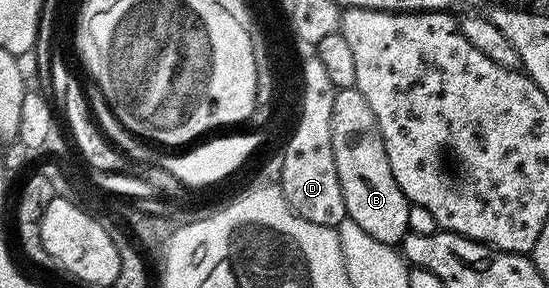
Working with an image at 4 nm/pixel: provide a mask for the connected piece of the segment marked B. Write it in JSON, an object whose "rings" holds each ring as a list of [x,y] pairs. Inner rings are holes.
{"rings":[[[341,88],[333,98],[333,118],[331,119],[331,145],[333,162],[337,166],[337,178],[341,178],[341,194],[345,198],[347,219],[357,222],[365,234],[377,238],[377,242],[398,245],[409,232],[409,210],[413,207],[405,198],[397,178],[393,178],[393,166],[389,166],[389,154],[365,102],[365,94],[356,88]]]}

